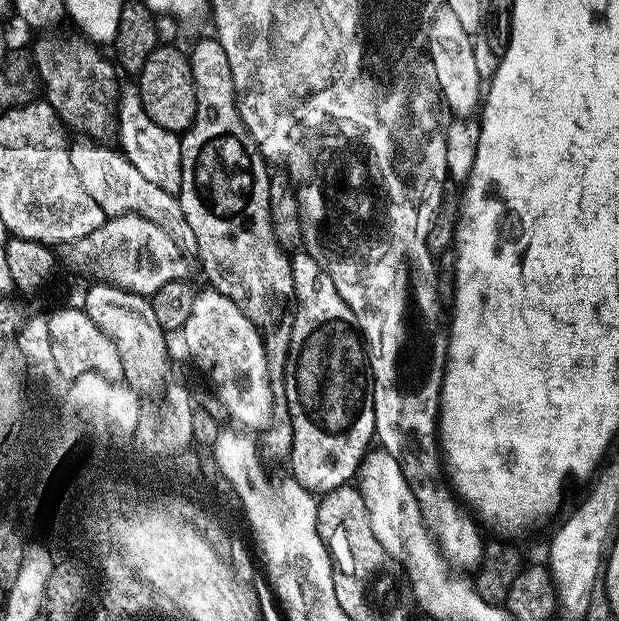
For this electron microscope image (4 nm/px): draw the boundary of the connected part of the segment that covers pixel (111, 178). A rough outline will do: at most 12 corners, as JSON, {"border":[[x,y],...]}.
{"border":[[70,148],[104,216],[176,218],[177,199],[146,183],[118,150]]}

